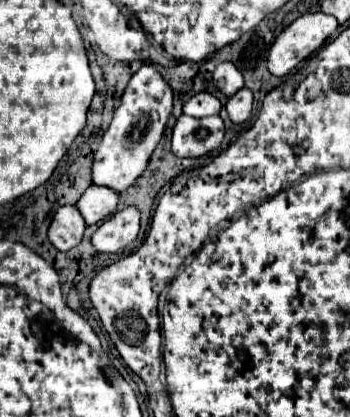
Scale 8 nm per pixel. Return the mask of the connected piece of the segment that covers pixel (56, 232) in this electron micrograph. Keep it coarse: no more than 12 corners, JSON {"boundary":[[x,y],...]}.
{"boundary":[[61,206],[49,226],[49,242],[69,252],[85,232],[75,206]]}

